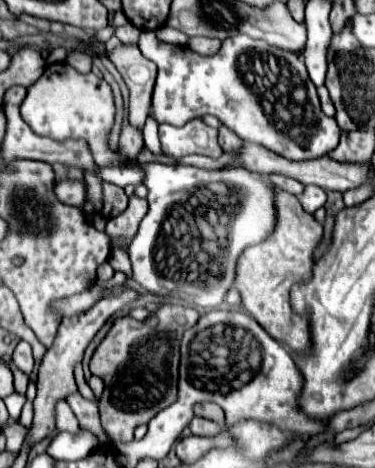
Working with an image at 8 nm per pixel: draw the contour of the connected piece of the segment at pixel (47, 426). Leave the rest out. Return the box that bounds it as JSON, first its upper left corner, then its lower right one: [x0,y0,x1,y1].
[27,291,137,447]

